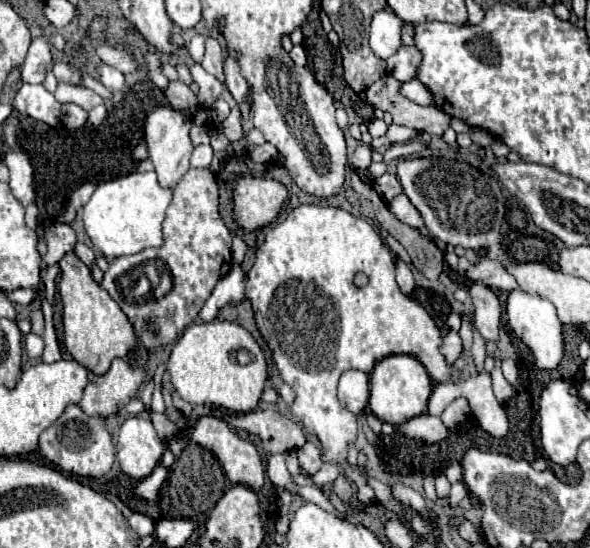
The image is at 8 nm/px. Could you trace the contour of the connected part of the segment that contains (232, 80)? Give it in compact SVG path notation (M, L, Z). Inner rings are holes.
M233 56L225 58L223 70L225 70L225 84L227 84L229 92L233 94L235 102L241 104L241 108L243 108L241 114L243 114L243 120L245 120L247 114L249 114L249 106L245 104L245 98L247 98L247 80L243 78L243 74L239 70L239 62Z

